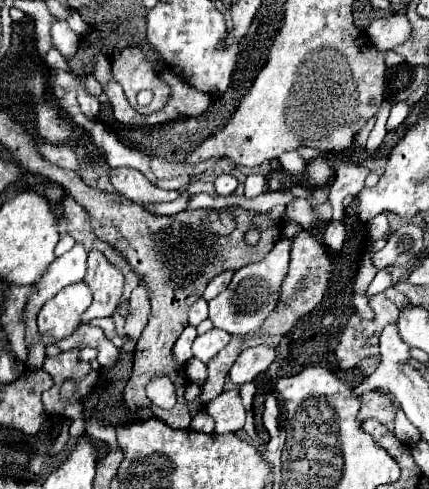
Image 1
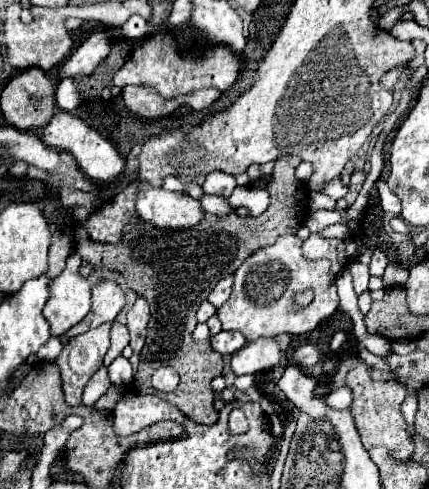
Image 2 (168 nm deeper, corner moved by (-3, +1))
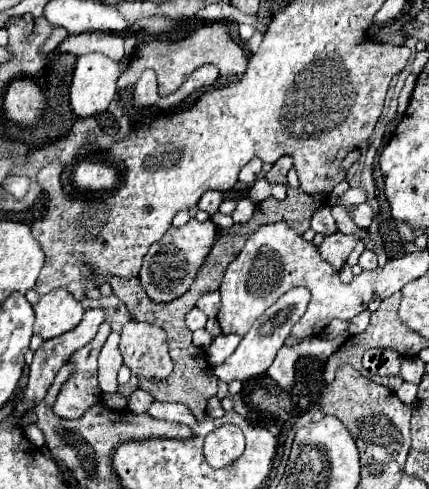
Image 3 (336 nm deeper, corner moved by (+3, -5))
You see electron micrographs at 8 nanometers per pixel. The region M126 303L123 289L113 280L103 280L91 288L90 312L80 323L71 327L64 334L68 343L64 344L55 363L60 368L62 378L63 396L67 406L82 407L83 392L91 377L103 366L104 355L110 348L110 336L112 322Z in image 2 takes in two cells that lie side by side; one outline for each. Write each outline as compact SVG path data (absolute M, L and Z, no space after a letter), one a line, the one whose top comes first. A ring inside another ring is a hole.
M103 280L91 288L90 312L80 323L71 327L64 338L73 339L78 335L100 327L103 323L114 322L126 303L123 289L113 280Z
M106 322L100 327L94 328L87 333L83 333L70 339L64 344L60 355L55 363L60 368L62 378L63 396L67 406L82 407L83 392L91 377L103 366L104 355L110 348L110 336L112 322Z

